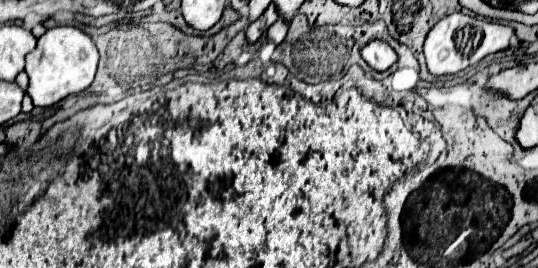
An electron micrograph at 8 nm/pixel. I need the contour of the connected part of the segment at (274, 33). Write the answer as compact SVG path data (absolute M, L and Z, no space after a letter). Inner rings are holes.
M280 18L278 22L274 22L274 24L268 28L266 38L268 38L268 42L272 42L272 44L280 44L280 42L286 38L286 32L288 32L288 24Z

